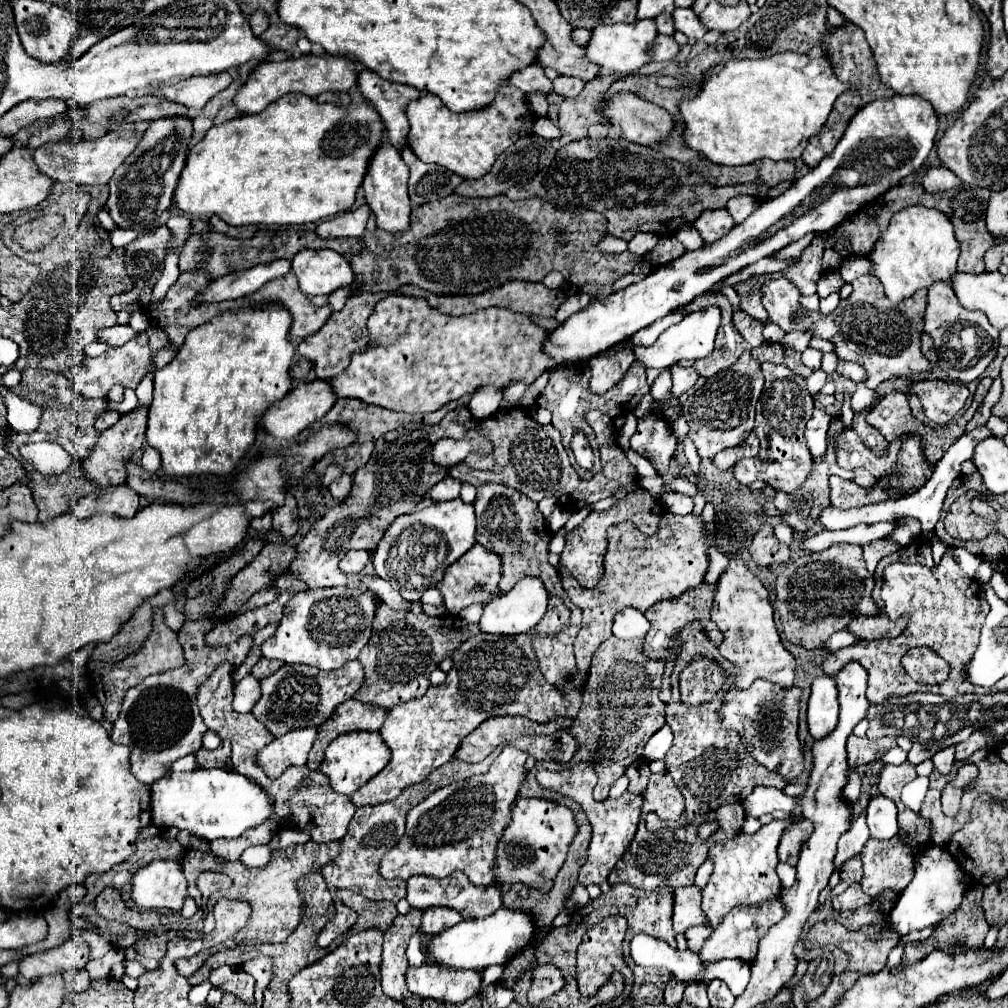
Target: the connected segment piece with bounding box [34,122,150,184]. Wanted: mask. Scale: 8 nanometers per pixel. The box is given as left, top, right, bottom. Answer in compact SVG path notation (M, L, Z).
M132 122L132 124L120 124L118 130L112 130L106 136L96 138L96 140L76 142L74 138L66 138L60 142L48 142L34 152L34 162L38 164L42 174L50 176L56 182L108 184L116 168L126 160L128 154L132 154L132 150L136 148L136 142L140 142L148 126L150 122Z

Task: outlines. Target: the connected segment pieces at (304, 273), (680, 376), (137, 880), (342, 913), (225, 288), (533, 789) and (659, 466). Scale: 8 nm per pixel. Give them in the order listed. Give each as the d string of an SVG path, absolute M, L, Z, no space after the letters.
M300 250L292 260L292 272L308 296L332 294L356 280L348 258L334 250Z
M670 366L670 374L672 374L672 390L670 394L680 398L688 388L692 388L698 380L698 372L694 368L682 368L682 366Z
M154 860L148 866L136 870L130 880L130 898L136 906L146 910L168 908L180 910L188 892L186 876L182 872L182 862L178 860Z
M335 901L335 909L336 912L333 919L326 924L324 930L322 930L322 934L320 934L318 940L316 940L316 944L318 944L320 948L328 948L336 938L340 938L342 934L346 934L351 930L356 922L356 912L341 902Z
M276 260L268 264L258 264L250 270L232 272L218 280L212 280L196 298L196 304L202 302L224 302L224 300L236 300L246 298L248 294L254 294L260 286L274 278L282 278L290 272L290 260Z
M532 770L532 772L528 774L526 784L520 788L520 796L530 796L530 798L534 798L534 796L542 796L542 798L548 798L548 800L550 800L550 798L552 798L552 792L544 790L544 788L536 782L534 772L536 772L536 770Z
M650 414L638 422L638 430L630 438L634 452L642 454L656 472L664 472L676 450L676 438L662 414Z

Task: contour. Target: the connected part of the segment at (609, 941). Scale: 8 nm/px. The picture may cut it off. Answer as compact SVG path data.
M608 916L584 934L582 944L578 946L578 962L576 962L576 980L582 996L594 996L598 988L604 986L614 972L620 972L624 976L624 994L628 994L628 990L632 988L634 976L622 956L624 934L626 934L626 920L622 916Z

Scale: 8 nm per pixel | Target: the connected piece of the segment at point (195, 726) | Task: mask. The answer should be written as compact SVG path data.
M214 618L200 622L186 620L178 630L178 642L184 650L184 664L176 670L144 678L144 682L130 688L124 698L122 712L114 722L110 738L112 742L130 748L130 772L144 784L154 784L158 778L170 772L174 760L186 754L194 754L202 748L202 736L208 728L198 714L196 690L204 680L210 678L212 670L220 662L232 662L236 670L252 648L252 636L238 638L236 642L230 642L226 646L208 646L204 636L212 628Z

